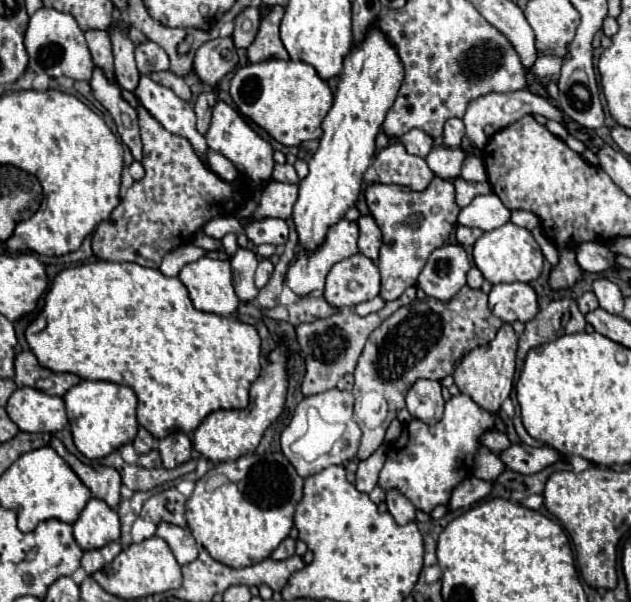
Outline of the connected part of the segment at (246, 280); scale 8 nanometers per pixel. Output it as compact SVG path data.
M237 247L235 255L231 257L231 269L233 269L235 293L243 303L251 303L257 297L257 287L253 283L253 275L257 269L255 253L249 249Z

